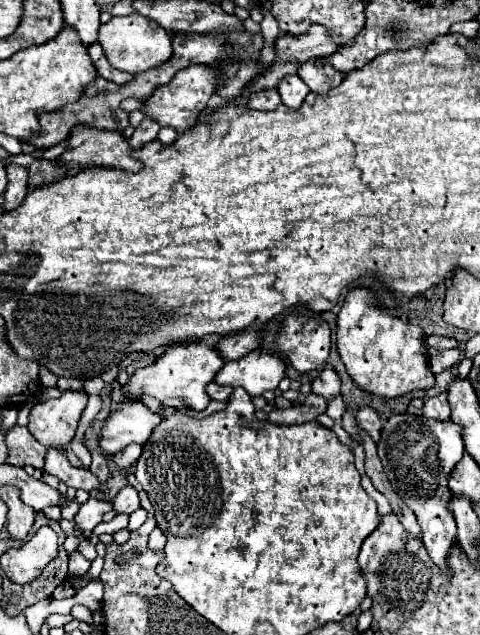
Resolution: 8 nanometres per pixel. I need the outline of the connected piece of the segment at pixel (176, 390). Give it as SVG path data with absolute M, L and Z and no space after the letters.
M179 343L167 347L167 351L153 363L143 369L137 369L135 375L129 377L127 391L131 393L131 399L137 399L141 395L153 395L155 399L183 399L191 409L203 411L211 397L207 395L205 387L207 383L213 381L213 375L223 367L223 357L219 357L217 349L211 345L201 345L201 343Z

